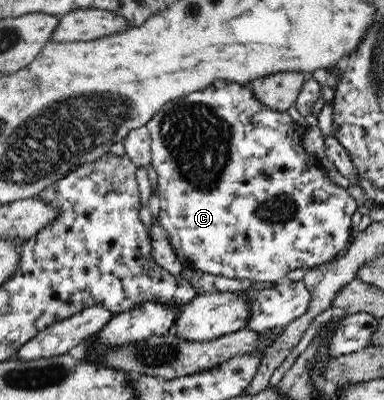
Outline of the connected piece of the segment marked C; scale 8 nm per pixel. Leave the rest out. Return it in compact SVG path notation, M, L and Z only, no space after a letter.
M217 80L208 88L191 92L178 100L170 100L160 108L145 124L151 136L152 166L158 173L157 193L160 197L160 224L164 227L174 252L185 268L201 270L214 276L222 276L238 281L254 281L276 285L286 279L296 269L309 269L327 262L346 250L354 237L352 231L352 215L357 210L355 200L345 188L335 184L320 165L319 158L306 153L301 145L302 132L298 132L298 124L293 122L286 111L275 111L254 99L252 91L245 85L234 81Z

